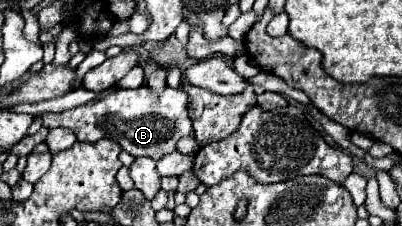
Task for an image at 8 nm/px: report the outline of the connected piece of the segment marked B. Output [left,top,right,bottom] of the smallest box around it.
[35,86,193,160]

